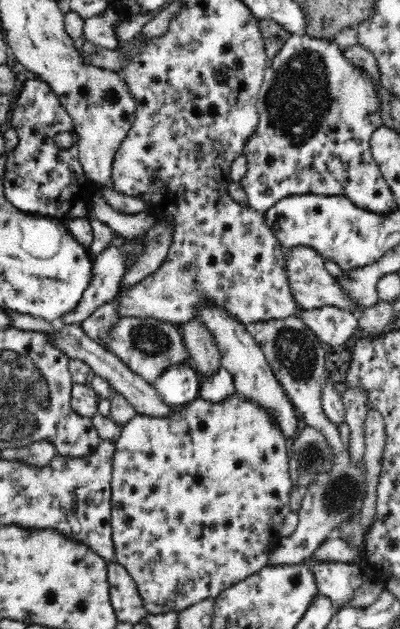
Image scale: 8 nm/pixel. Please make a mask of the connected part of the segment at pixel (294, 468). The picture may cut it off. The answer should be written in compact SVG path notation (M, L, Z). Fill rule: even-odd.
M309 426L302 427L289 442L289 478L291 484L304 496L308 485L312 485L320 473L332 471L336 450L322 432Z

